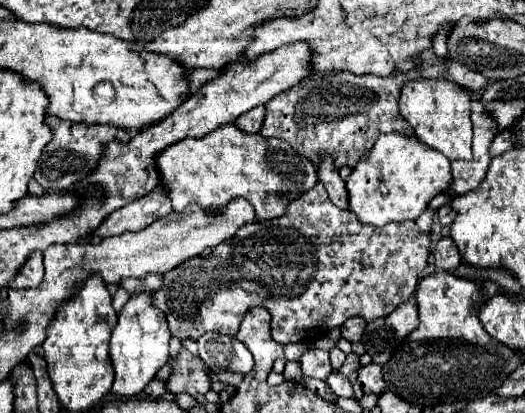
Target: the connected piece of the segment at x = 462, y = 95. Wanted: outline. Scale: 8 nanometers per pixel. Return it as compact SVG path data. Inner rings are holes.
M414 79L404 85L398 99L400 115L412 125L416 139L440 151L450 161L472 159L472 121L468 91L444 79Z

